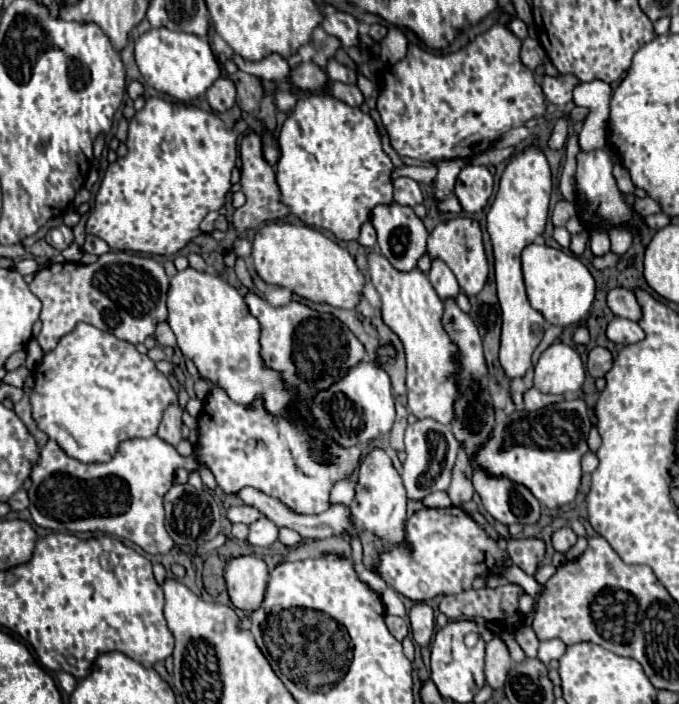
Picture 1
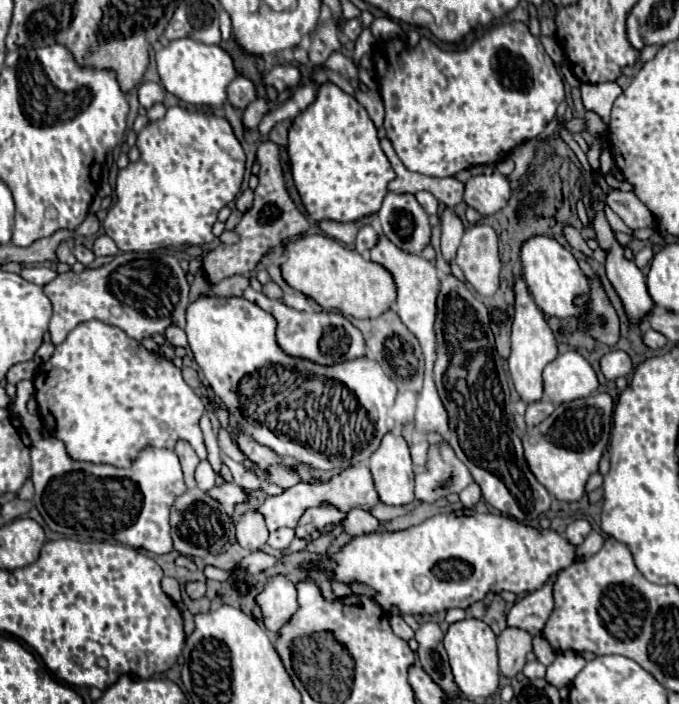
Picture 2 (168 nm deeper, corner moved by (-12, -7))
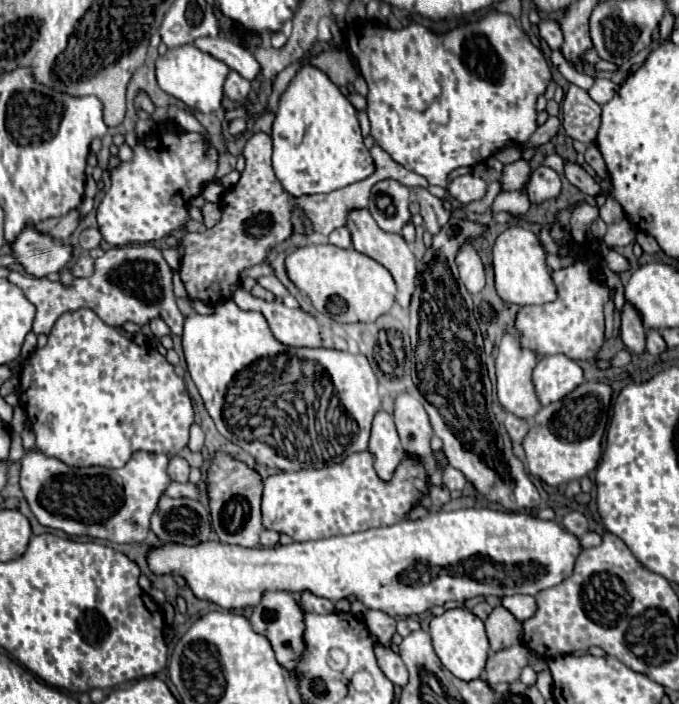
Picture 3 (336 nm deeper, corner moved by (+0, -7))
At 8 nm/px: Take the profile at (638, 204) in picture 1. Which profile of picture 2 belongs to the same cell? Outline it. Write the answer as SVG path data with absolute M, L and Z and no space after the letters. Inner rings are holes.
M610 191L606 195L606 205L632 229L644 229L654 223L654 215L648 211L644 203L634 193L624 193L624 191Z

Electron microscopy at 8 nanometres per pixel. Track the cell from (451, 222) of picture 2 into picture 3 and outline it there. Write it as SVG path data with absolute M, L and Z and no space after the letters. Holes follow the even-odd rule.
M414 187L412 189L416 195L416 201L420 203L420 215L424 217L424 227L434 235L442 229L442 225L446 225L450 213L442 207L442 201L438 197L434 197L428 189L422 187Z

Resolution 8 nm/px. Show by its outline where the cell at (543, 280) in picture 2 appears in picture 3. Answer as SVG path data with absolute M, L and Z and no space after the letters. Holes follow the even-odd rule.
M508 227L502 231L492 247L492 265L496 275L498 295L516 305L542 305L556 299L556 287L550 277L550 267L544 263L544 249L540 247L538 235L524 227Z

